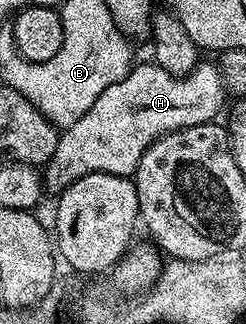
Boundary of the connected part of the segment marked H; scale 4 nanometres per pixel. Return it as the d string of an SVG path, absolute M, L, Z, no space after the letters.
M207 59L200 60L191 73L186 73L184 77L174 77L169 75L157 64L148 65L136 64L128 73L125 79L105 87L101 95L97 95L97 103L73 123L73 127L62 130L59 135L59 142L53 151L53 155L47 160L41 176L44 186L58 195L67 189L77 179L81 179L90 173L108 173L118 177L131 177L135 168L141 163L141 155L159 137L169 135L178 129L193 127L194 125L205 125L216 120L219 108L223 105L225 90L223 87L223 76L219 73L218 64L207 62Z

